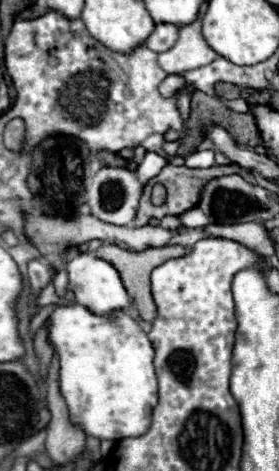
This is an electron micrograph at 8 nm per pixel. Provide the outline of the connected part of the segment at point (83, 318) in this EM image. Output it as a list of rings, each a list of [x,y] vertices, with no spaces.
[[[73,302],[55,306],[45,326],[59,356],[59,388],[67,402],[71,424],[87,436],[113,442],[145,434],[151,426],[151,412],[157,406],[157,376],[151,342],[139,324],[123,310],[97,316]]]

